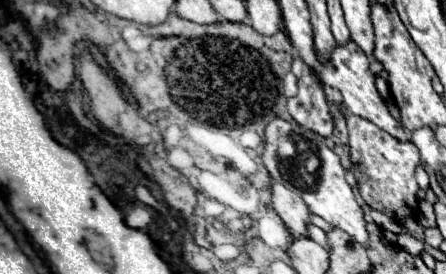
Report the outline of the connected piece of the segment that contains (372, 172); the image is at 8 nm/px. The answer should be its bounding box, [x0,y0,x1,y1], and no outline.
[346,114,420,220]

